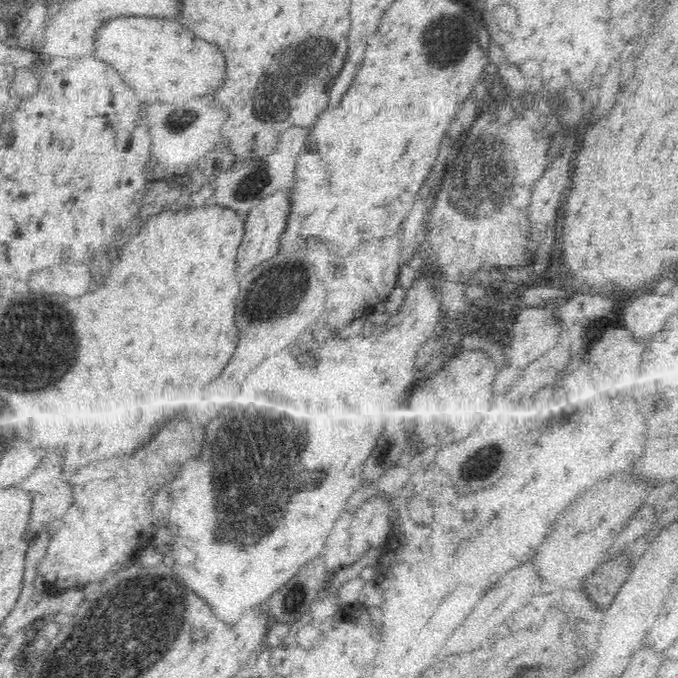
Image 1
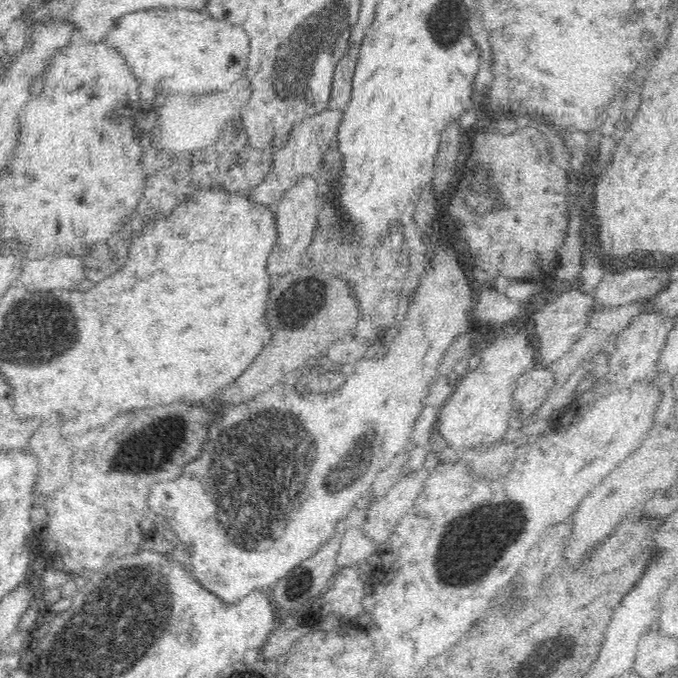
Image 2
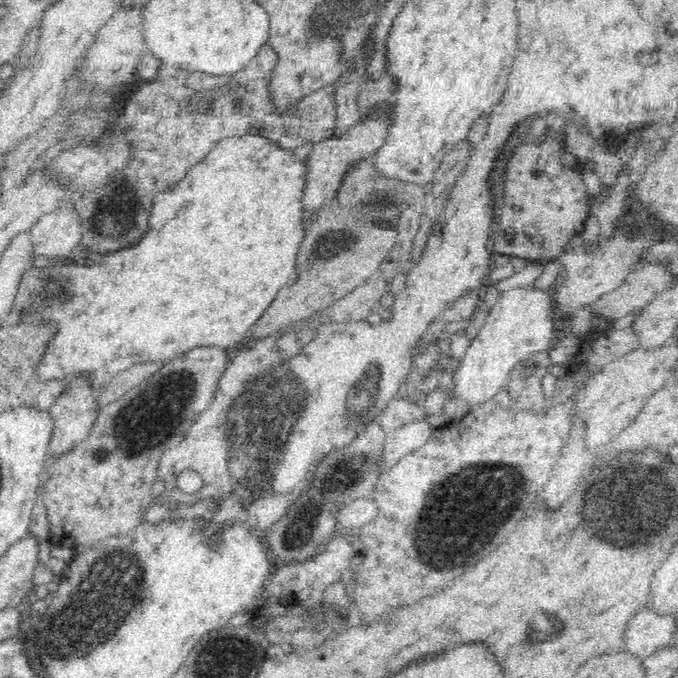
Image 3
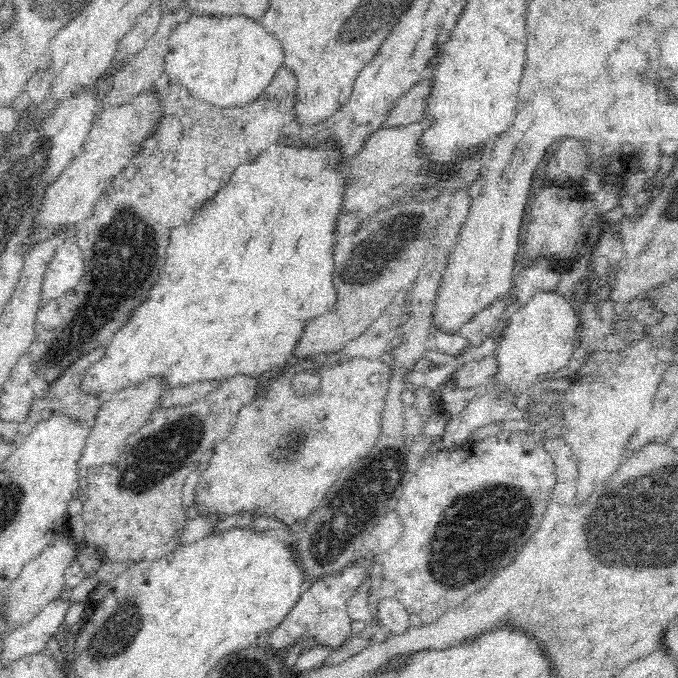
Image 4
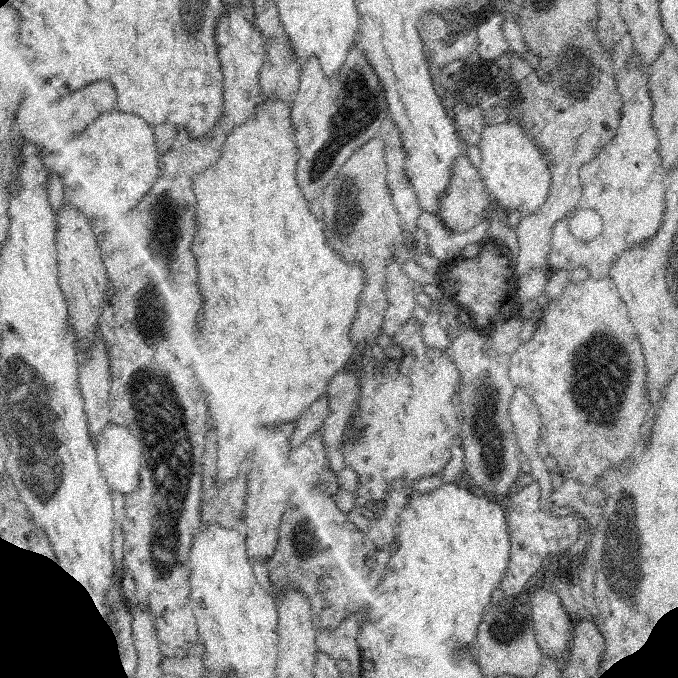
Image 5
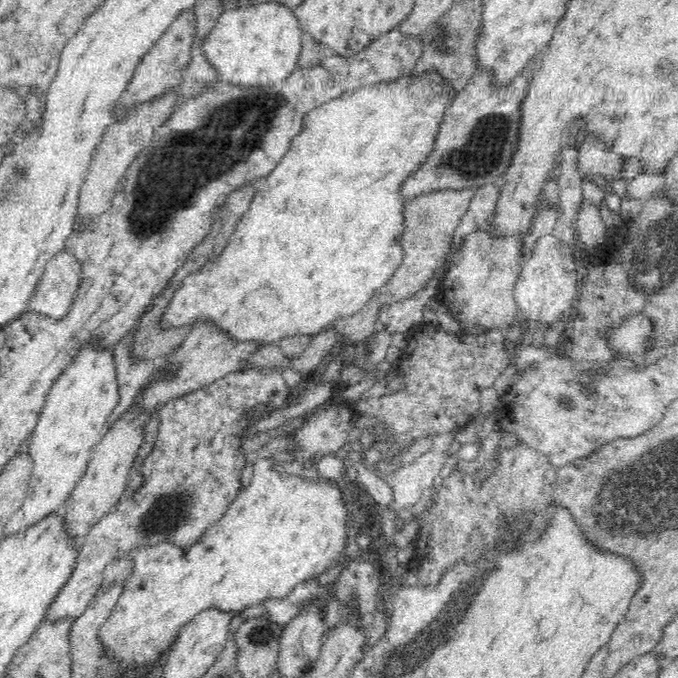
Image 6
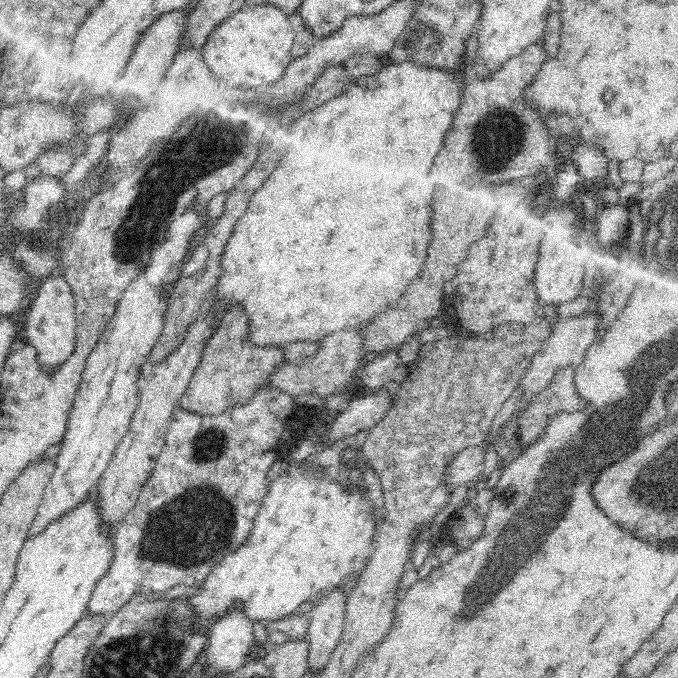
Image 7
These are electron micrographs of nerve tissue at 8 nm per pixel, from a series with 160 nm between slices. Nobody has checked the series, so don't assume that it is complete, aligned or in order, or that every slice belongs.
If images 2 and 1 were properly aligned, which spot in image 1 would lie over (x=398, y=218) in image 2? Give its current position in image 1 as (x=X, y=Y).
(x=401, y=211)

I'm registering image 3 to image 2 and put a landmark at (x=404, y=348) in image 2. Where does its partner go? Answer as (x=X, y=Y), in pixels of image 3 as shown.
(x=401, y=306)

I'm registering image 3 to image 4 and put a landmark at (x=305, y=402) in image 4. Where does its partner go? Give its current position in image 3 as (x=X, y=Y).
(x=295, y=370)

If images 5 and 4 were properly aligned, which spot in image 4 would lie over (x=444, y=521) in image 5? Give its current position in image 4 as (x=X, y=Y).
(x=268, y=545)

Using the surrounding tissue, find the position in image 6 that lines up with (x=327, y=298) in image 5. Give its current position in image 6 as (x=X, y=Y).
(x=324, y=283)

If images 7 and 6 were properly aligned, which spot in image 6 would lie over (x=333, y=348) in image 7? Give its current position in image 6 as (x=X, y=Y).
(x=338, y=332)

